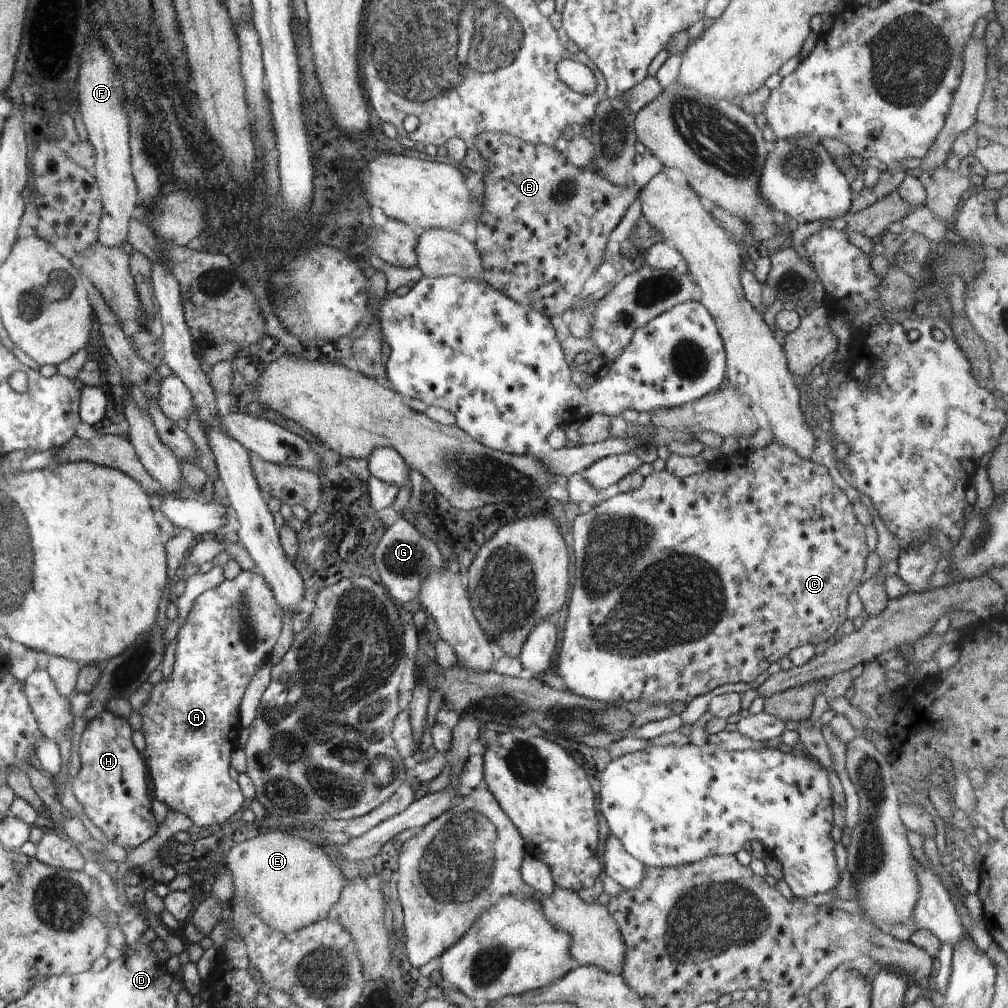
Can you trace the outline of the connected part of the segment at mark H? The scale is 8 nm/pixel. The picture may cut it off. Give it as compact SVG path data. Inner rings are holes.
M104 710L88 722L78 746L81 768L71 781L73 792L86 816L102 830L108 841L126 850L151 839L159 828L151 805L154 799L151 781L147 766L134 750L132 728L128 720Z

